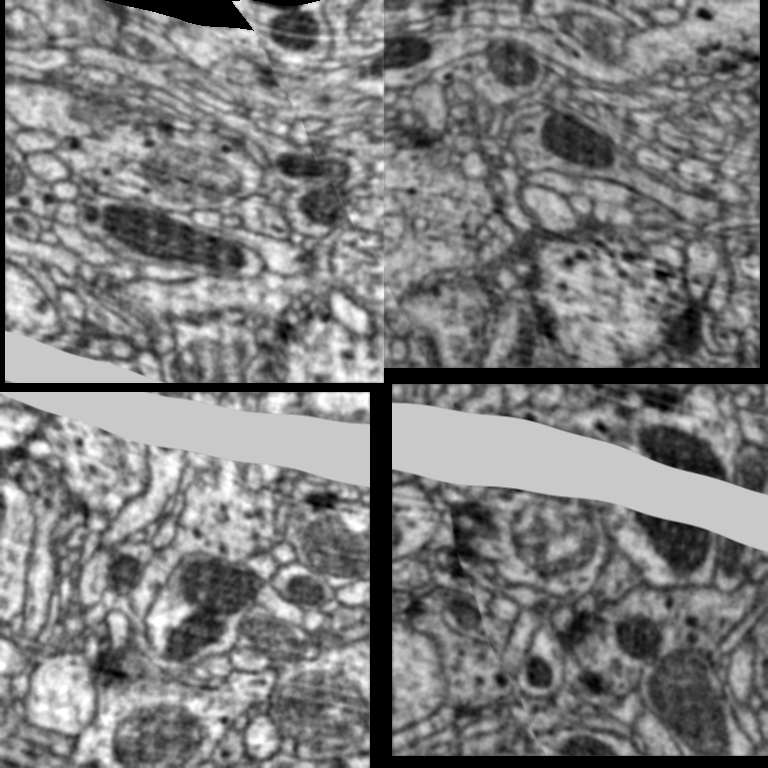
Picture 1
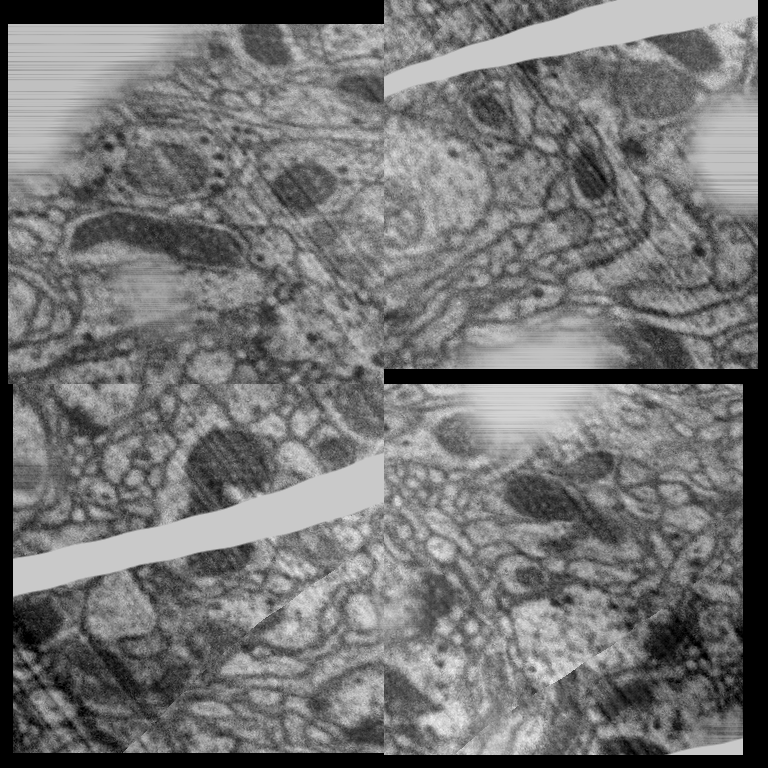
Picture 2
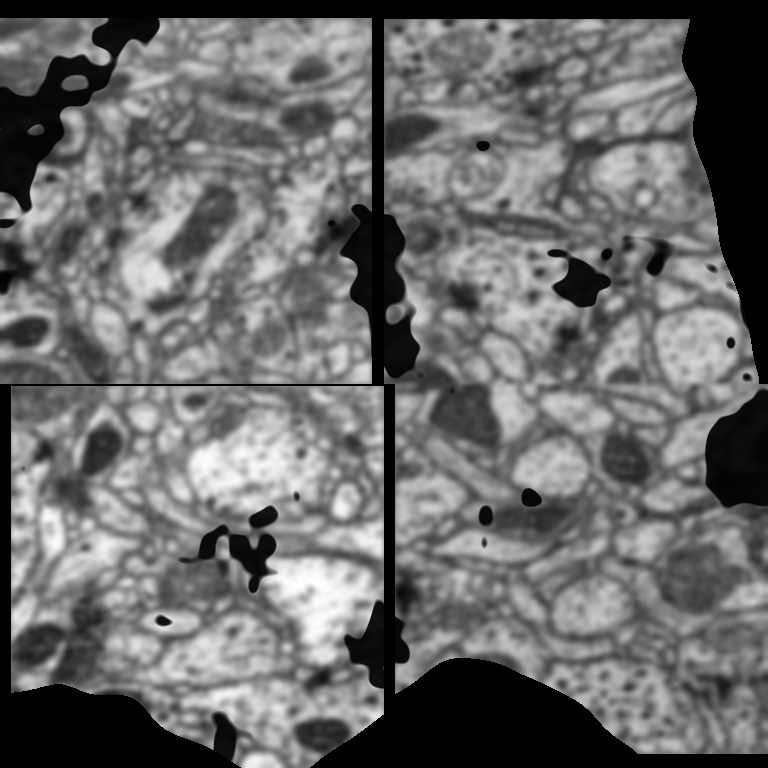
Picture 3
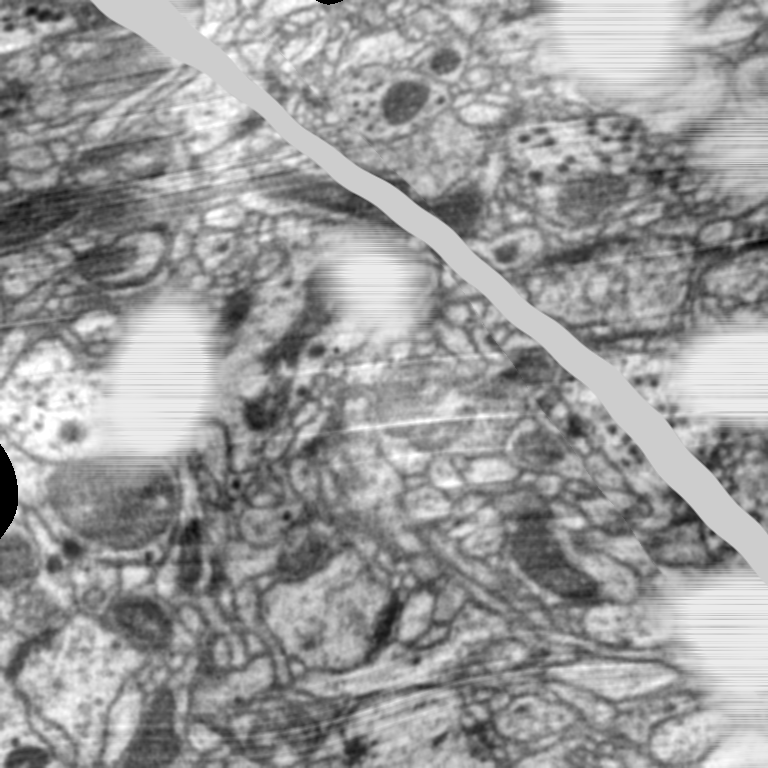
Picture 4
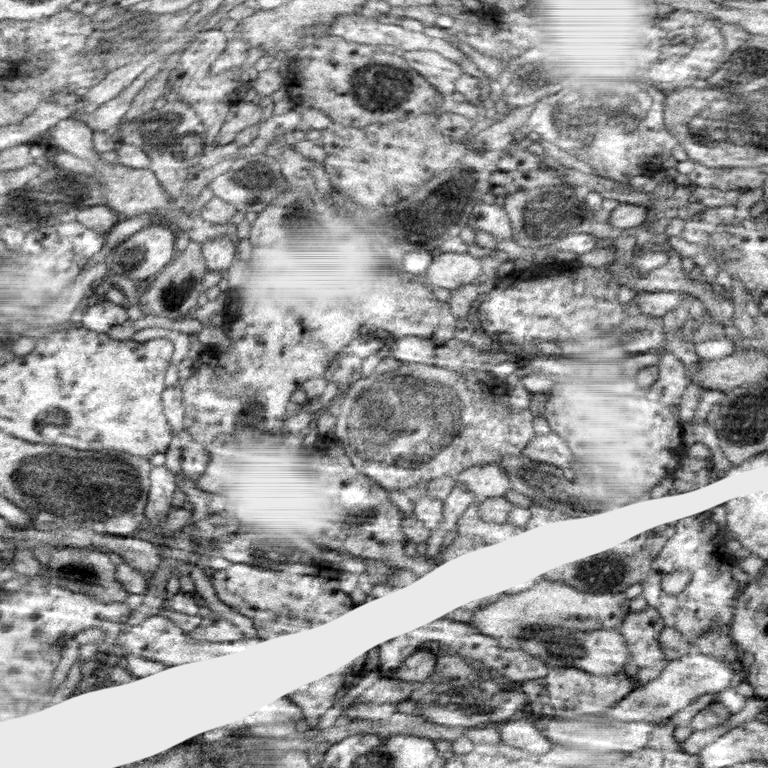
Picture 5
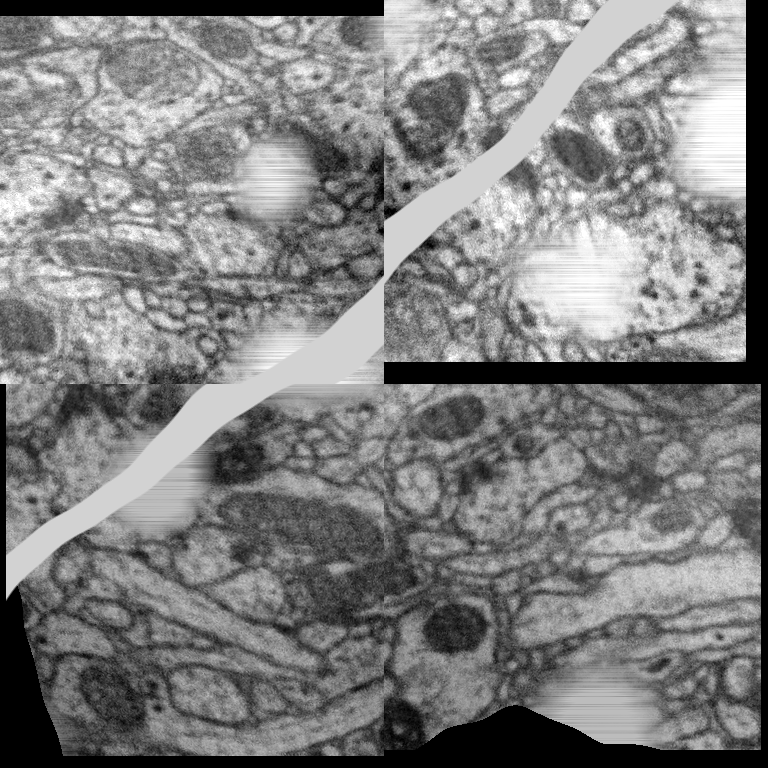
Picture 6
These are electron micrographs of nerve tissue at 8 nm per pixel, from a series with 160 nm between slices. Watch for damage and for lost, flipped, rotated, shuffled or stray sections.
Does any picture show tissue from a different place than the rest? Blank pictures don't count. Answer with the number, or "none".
none

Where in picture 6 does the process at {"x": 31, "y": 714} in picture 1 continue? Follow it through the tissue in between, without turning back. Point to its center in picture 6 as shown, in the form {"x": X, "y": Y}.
{"x": 256, "y": 595}

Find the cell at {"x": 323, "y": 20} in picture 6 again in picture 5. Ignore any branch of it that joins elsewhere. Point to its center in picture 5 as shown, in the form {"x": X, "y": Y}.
{"x": 437, "y": 70}

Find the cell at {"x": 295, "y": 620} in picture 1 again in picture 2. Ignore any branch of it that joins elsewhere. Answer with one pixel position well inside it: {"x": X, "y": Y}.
{"x": 293, "y": 456}

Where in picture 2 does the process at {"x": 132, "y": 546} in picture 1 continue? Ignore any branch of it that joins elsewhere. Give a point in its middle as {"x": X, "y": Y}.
{"x": 158, "y": 447}

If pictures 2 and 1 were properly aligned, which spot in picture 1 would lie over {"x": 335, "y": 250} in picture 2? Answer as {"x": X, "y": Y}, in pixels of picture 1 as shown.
{"x": 360, "y": 264}

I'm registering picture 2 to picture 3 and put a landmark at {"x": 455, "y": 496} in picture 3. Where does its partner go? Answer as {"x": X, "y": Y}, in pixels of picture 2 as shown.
{"x": 222, "y": 641}

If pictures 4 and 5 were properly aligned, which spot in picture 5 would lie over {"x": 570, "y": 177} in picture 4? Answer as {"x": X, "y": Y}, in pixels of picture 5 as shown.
{"x": 538, "y": 196}

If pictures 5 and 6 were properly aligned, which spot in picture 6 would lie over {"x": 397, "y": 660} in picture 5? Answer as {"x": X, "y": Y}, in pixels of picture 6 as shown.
{"x": 423, "y": 528}

